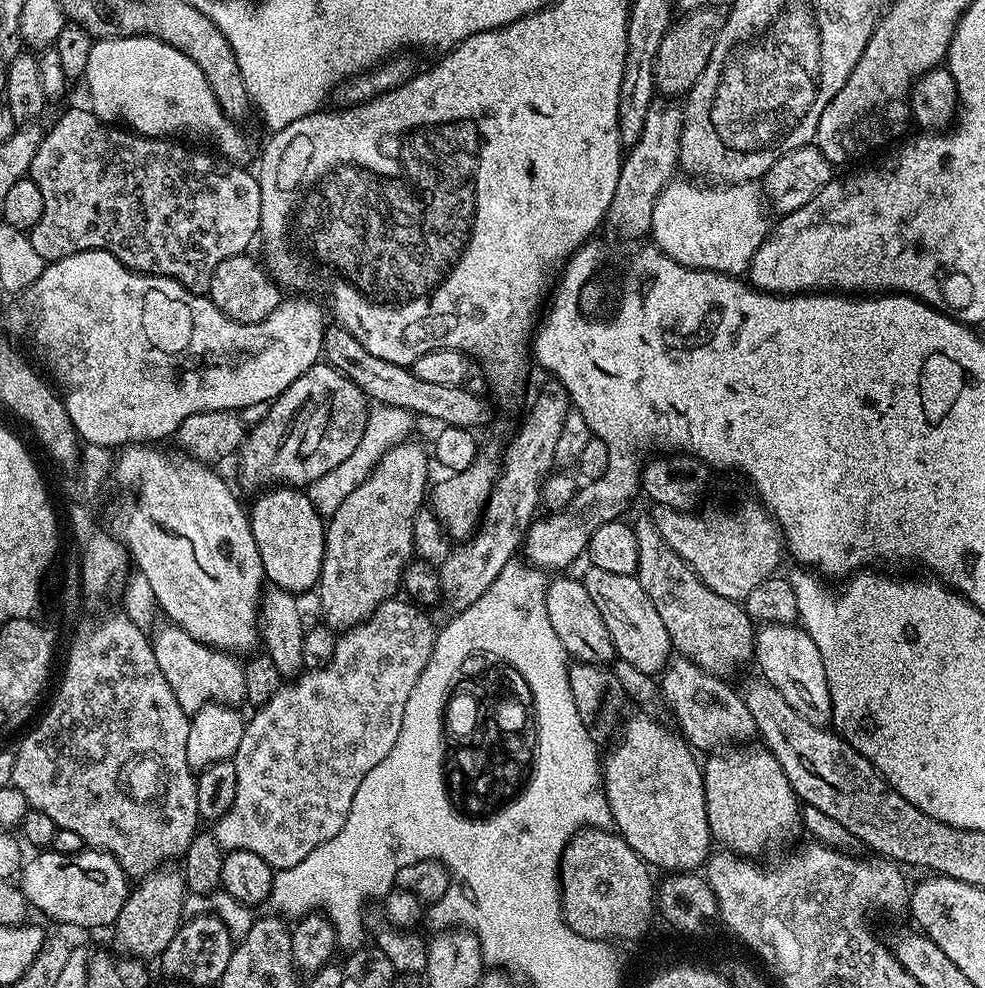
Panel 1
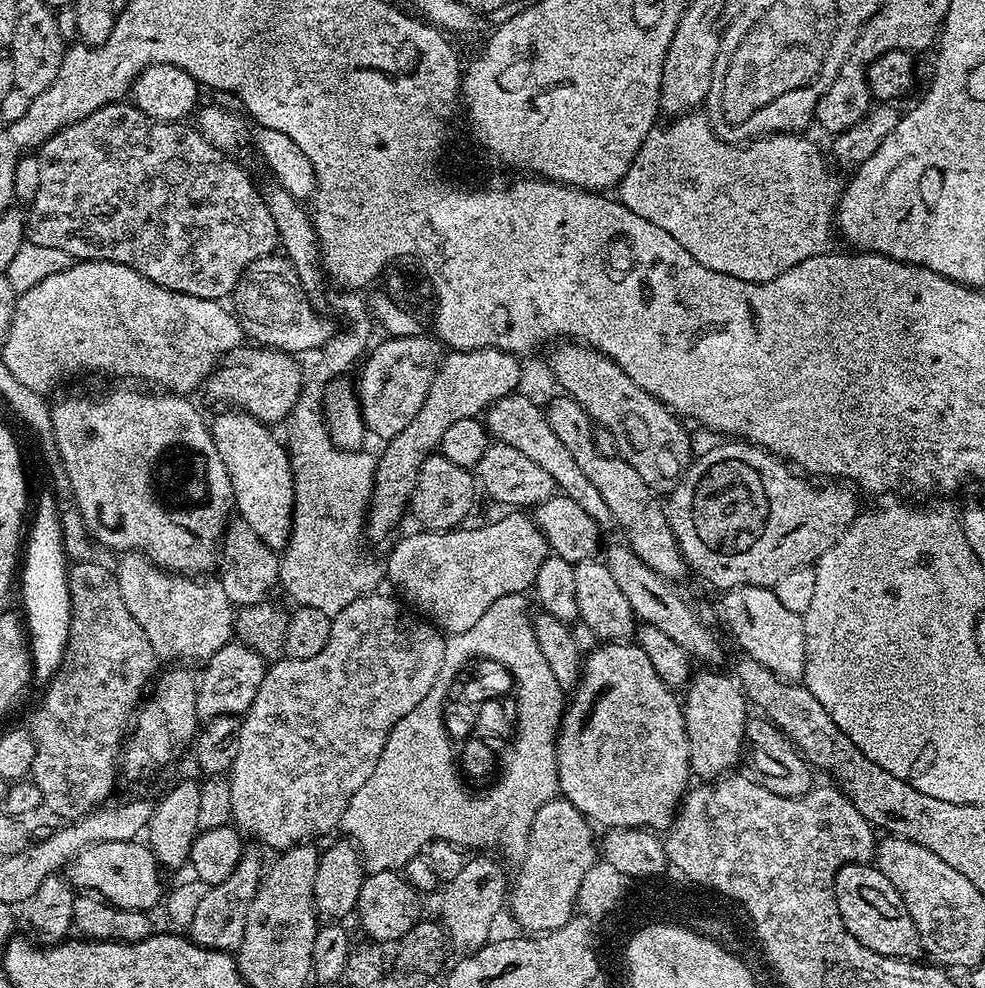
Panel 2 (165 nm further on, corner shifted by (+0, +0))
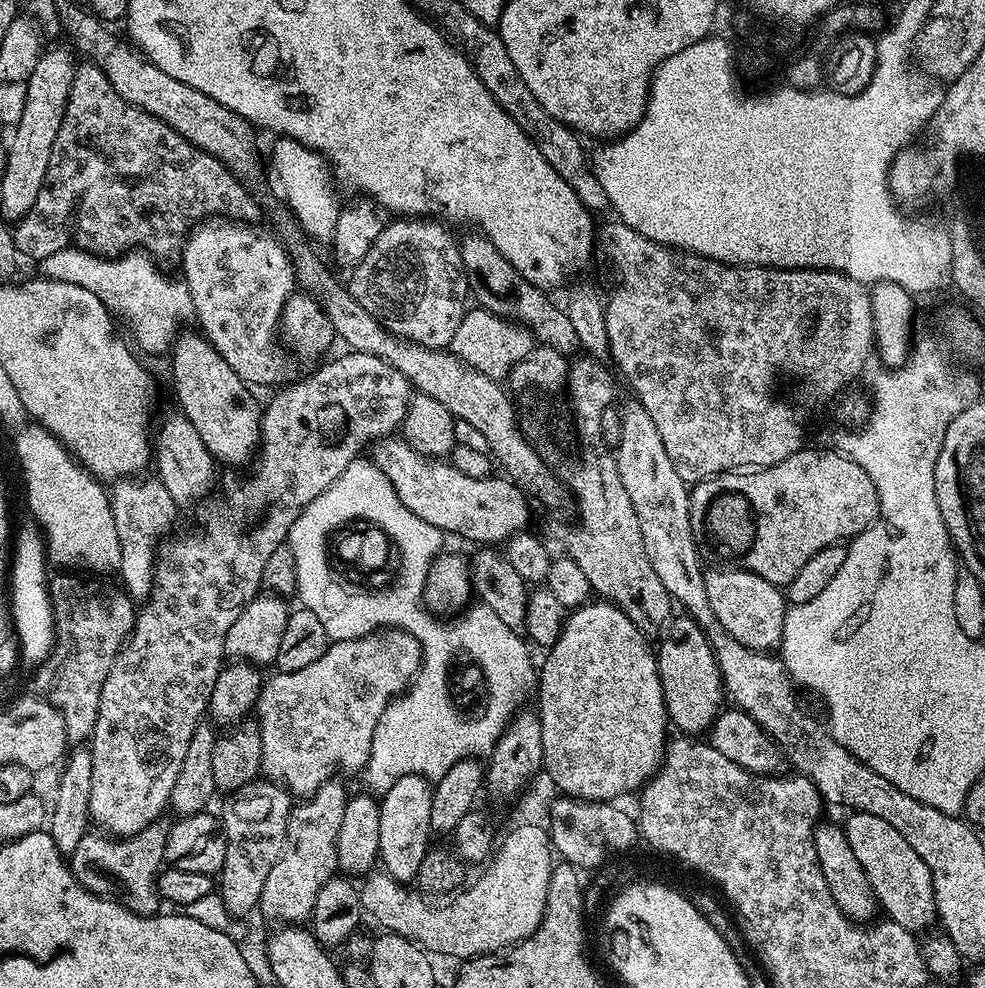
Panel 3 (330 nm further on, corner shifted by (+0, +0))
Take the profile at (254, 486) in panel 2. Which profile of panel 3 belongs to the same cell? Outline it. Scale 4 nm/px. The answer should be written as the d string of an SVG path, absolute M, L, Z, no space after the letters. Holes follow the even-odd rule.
M179 335L170 349L172 356L172 388L180 399L179 411L198 430L198 438L206 442L206 450L210 450L213 460L224 464L244 464L257 453L260 440L261 401L252 397L253 389L244 382L231 368L229 362L219 354L203 335Z

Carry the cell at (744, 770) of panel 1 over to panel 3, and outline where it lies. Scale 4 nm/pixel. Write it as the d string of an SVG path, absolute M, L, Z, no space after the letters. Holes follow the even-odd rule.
M687 614L673 615L662 633L662 639L660 648L658 644L655 649L656 665L671 727L689 738L699 737L696 736L699 732L707 733L711 729L716 715L722 711L723 700L726 700L724 679L720 676L716 655L707 634Z

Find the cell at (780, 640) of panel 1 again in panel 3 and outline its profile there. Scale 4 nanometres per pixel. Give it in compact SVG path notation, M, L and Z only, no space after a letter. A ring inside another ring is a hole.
M716 566L708 568L704 573L706 582L706 598L710 598L710 610L714 610L714 618L718 618L720 625L731 634L742 646L753 648L756 652L768 652L779 645L782 638L784 613L786 611L786 596L777 585L766 582L758 574L748 572L739 566Z

